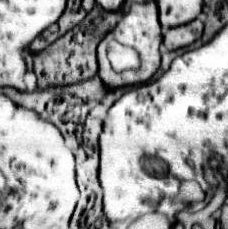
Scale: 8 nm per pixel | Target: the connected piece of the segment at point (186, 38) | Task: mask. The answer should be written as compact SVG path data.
M193 19L191 23L179 25L179 27L171 27L163 33L163 43L167 49L181 49L191 45L193 41L197 41L203 33L203 23L199 19Z

